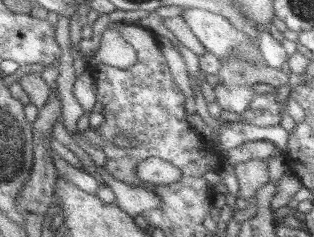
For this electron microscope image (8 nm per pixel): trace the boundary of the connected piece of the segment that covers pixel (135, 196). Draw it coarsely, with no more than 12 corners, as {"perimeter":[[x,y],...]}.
{"perimeter":[[99,169],[116,205],[140,221],[160,205],[153,187],[131,186]]}

